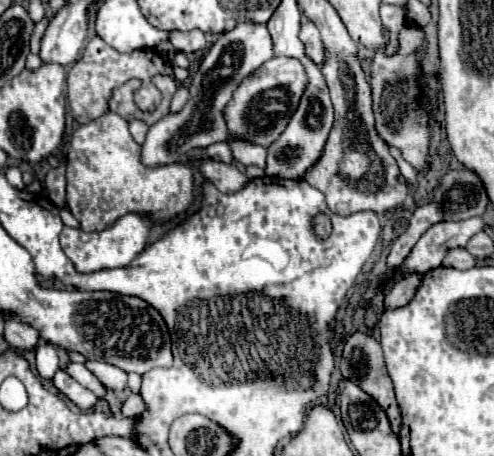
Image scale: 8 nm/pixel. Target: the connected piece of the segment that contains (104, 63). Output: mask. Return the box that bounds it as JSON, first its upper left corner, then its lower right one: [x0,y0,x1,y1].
[68,35,166,123]

